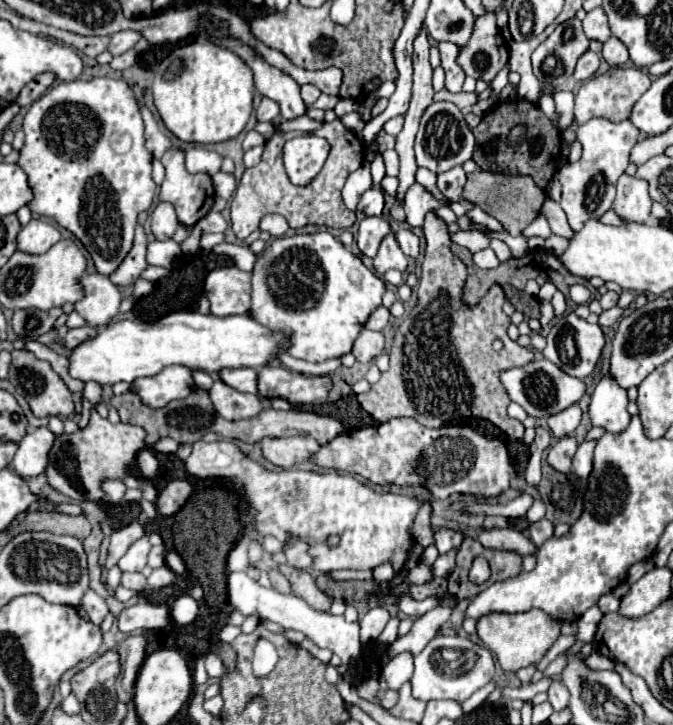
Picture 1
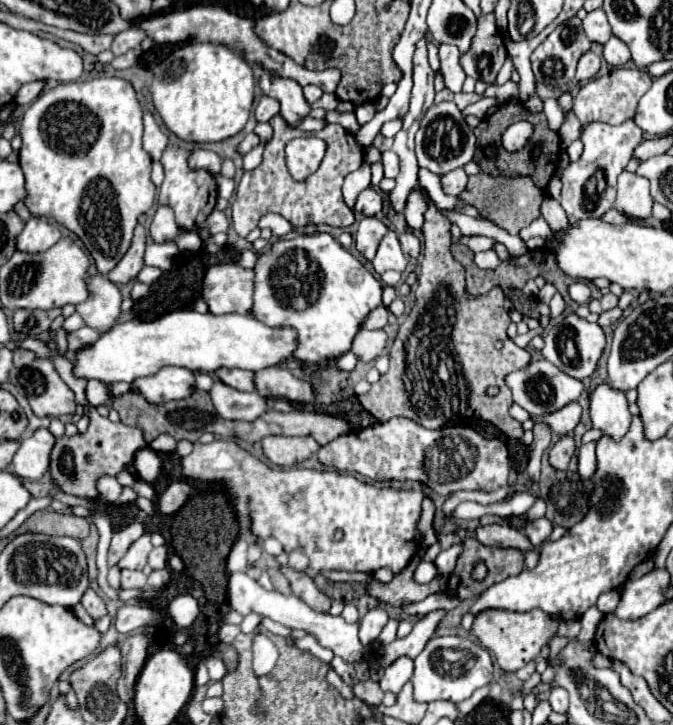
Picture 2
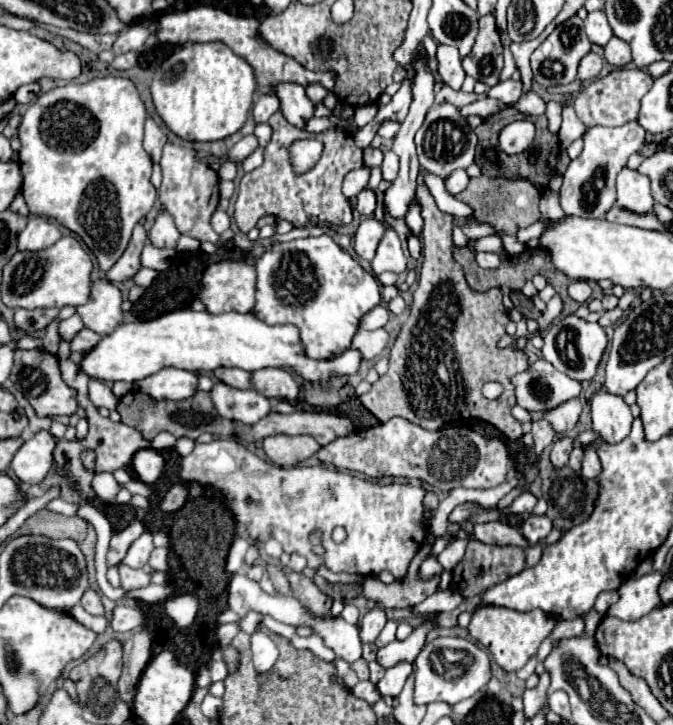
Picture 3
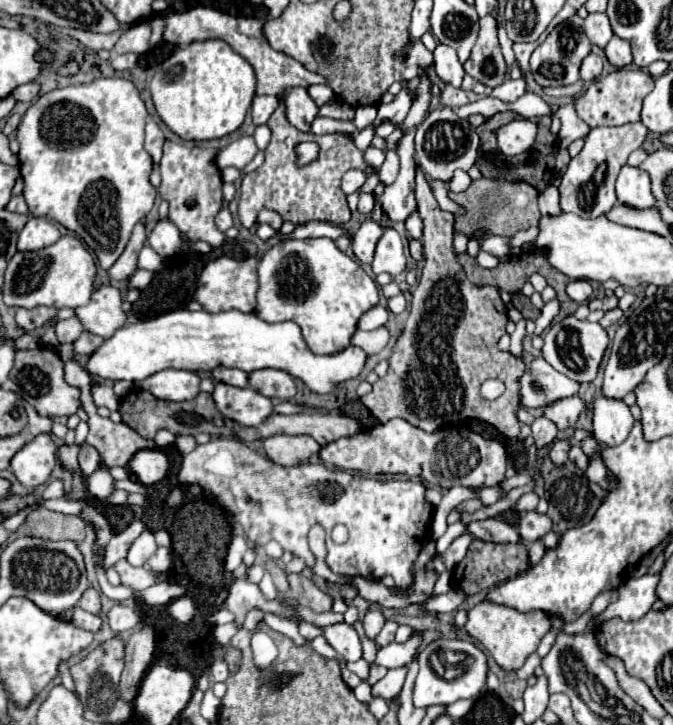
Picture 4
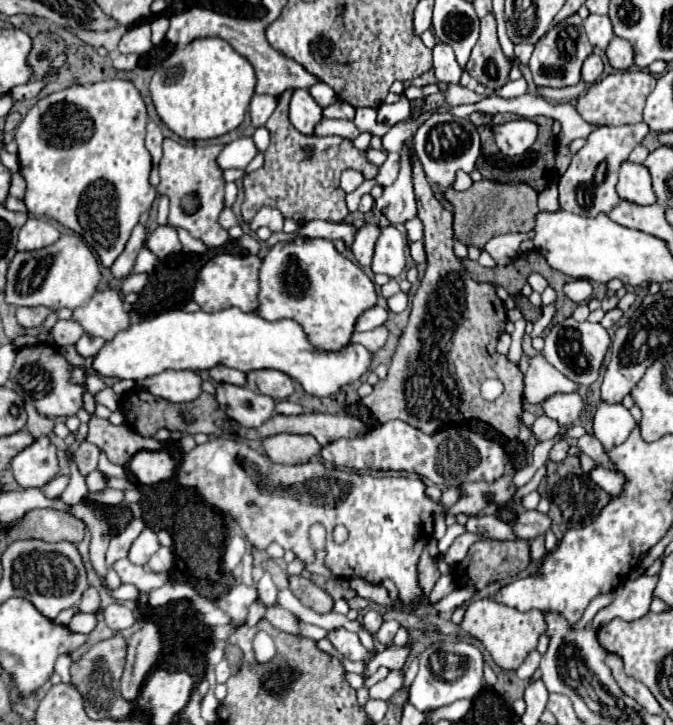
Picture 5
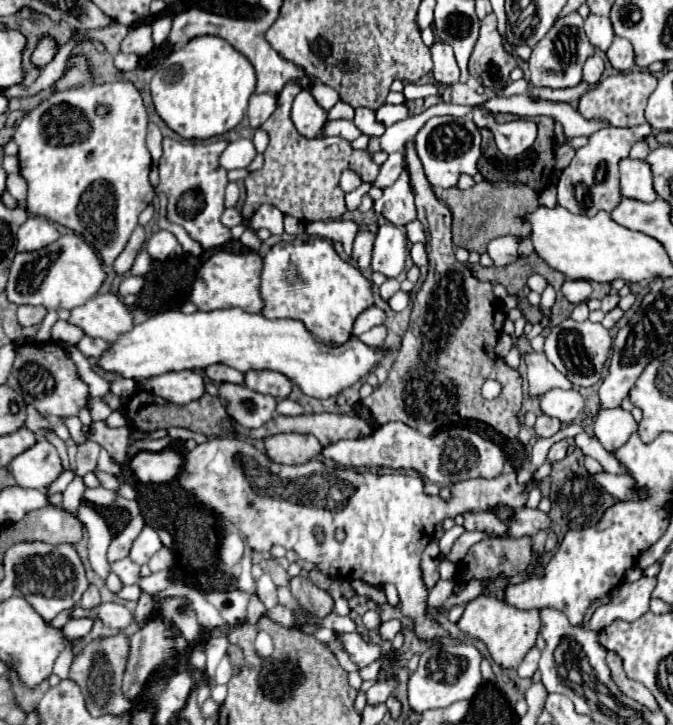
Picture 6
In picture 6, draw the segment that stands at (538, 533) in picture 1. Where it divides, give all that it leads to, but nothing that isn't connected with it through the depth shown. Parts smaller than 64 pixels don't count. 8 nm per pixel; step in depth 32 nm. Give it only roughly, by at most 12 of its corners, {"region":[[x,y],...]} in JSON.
{"region":[[530,508],[516,510],[510,536],[536,536],[550,528],[548,514]]}

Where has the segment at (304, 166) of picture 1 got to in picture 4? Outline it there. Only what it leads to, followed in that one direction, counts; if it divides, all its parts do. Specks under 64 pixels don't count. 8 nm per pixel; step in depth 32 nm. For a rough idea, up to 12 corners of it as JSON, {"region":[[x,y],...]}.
{"region":[[316,142],[296,144],[296,162],[306,166],[318,158]]}

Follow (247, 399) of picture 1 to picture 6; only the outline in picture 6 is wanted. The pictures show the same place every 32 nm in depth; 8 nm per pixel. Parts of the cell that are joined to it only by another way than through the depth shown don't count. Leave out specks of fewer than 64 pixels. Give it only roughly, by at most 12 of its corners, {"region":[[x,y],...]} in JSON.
{"region":[[220,384],[218,398],[244,428],[276,414],[276,398],[238,384]]}

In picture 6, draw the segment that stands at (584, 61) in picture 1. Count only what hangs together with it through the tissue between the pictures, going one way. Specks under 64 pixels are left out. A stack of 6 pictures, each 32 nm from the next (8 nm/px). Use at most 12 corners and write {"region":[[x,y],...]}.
{"region":[[590,56],[584,64],[584,82],[596,84],[604,70],[602,58]]}

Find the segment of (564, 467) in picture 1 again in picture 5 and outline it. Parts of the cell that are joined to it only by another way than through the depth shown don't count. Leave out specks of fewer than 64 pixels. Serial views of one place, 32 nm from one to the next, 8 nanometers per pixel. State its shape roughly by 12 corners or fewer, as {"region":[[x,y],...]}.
{"region":[[558,440],[550,450],[552,462],[564,462],[570,444]]}

